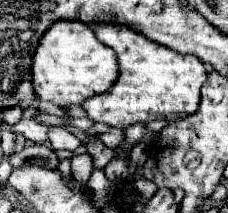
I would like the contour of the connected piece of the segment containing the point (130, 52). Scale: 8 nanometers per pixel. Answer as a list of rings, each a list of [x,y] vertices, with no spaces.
[[[95,24],[91,28],[103,44],[119,52],[121,66],[119,80],[109,92],[87,98],[83,102],[83,108],[89,116],[93,116],[93,122],[103,122],[115,128],[127,128],[129,124],[151,122],[157,118],[175,122],[197,112],[201,98],[199,90],[207,80],[205,66],[199,58],[173,52],[167,46],[159,46],[157,42],[143,38],[127,26]]]

